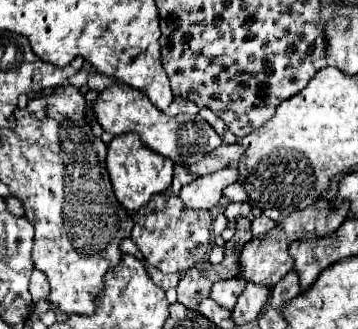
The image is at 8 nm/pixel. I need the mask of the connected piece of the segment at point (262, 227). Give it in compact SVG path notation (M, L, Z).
M256 216L254 220L252 220L252 236L256 238L256 236L262 236L262 234L266 234L270 228L274 228L276 226L276 222L274 220L270 220L270 218L266 218L266 216Z

